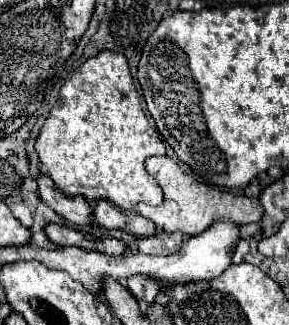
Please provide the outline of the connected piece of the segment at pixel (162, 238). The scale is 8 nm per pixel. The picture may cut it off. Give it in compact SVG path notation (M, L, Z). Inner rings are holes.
M157 233L153 237L139 239L139 251L145 255L171 255L179 251L179 245L189 239L183 233Z

